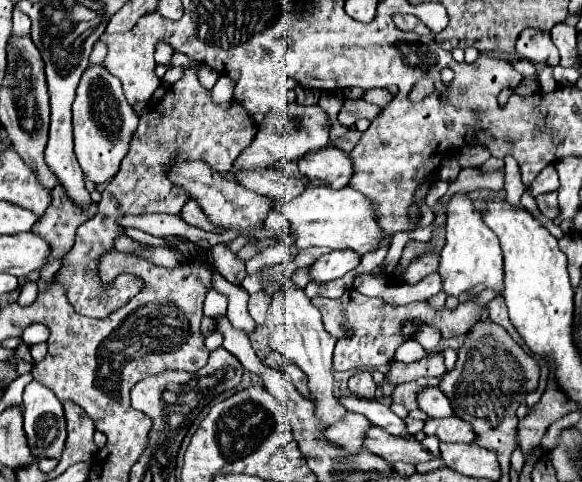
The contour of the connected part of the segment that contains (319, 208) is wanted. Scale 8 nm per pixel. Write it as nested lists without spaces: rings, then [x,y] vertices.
[[[308,185],[304,193],[292,199],[290,203],[280,203],[274,207],[282,209],[288,215],[290,225],[296,233],[298,251],[318,245],[330,249],[352,249],[358,255],[366,255],[378,249],[380,241],[388,237],[378,225],[378,213],[372,207],[372,201],[352,187],[334,191],[326,185]]]

